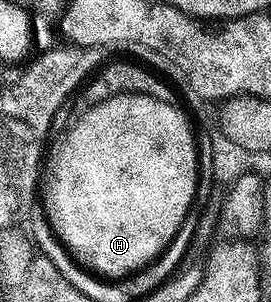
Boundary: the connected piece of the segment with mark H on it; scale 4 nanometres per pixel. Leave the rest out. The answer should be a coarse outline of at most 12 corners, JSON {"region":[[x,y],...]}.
{"region":[[147,94],[89,107],[46,218],[86,270],[147,267],[194,202],[195,131]]}

